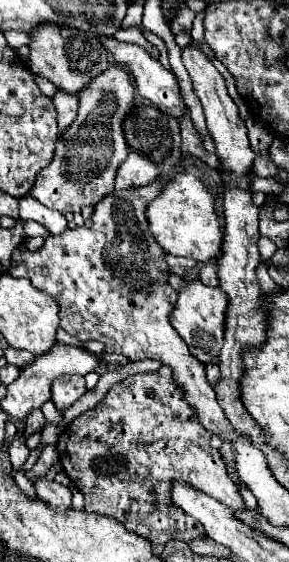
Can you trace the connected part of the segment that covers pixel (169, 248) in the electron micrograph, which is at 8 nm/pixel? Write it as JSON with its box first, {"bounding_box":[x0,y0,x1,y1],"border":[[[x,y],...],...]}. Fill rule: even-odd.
{"bounding_box":[146,173,224,263],"border":[[[182,173],[172,183],[168,183],[164,187],[164,191],[148,205],[146,217],[148,217],[150,231],[156,239],[156,243],[168,255],[192,257],[200,263],[208,263],[208,261],[216,259],[216,255],[222,249],[224,233],[218,223],[214,199],[206,191],[204,183],[200,179],[196,179],[194,175]]]}

